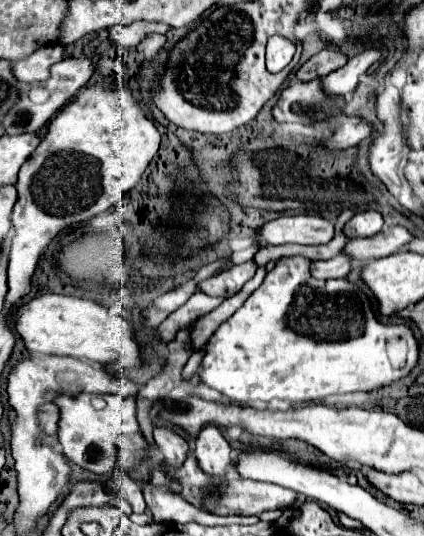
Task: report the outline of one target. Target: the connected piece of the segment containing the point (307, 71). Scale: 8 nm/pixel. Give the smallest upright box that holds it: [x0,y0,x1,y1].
[297,50,347,82]

